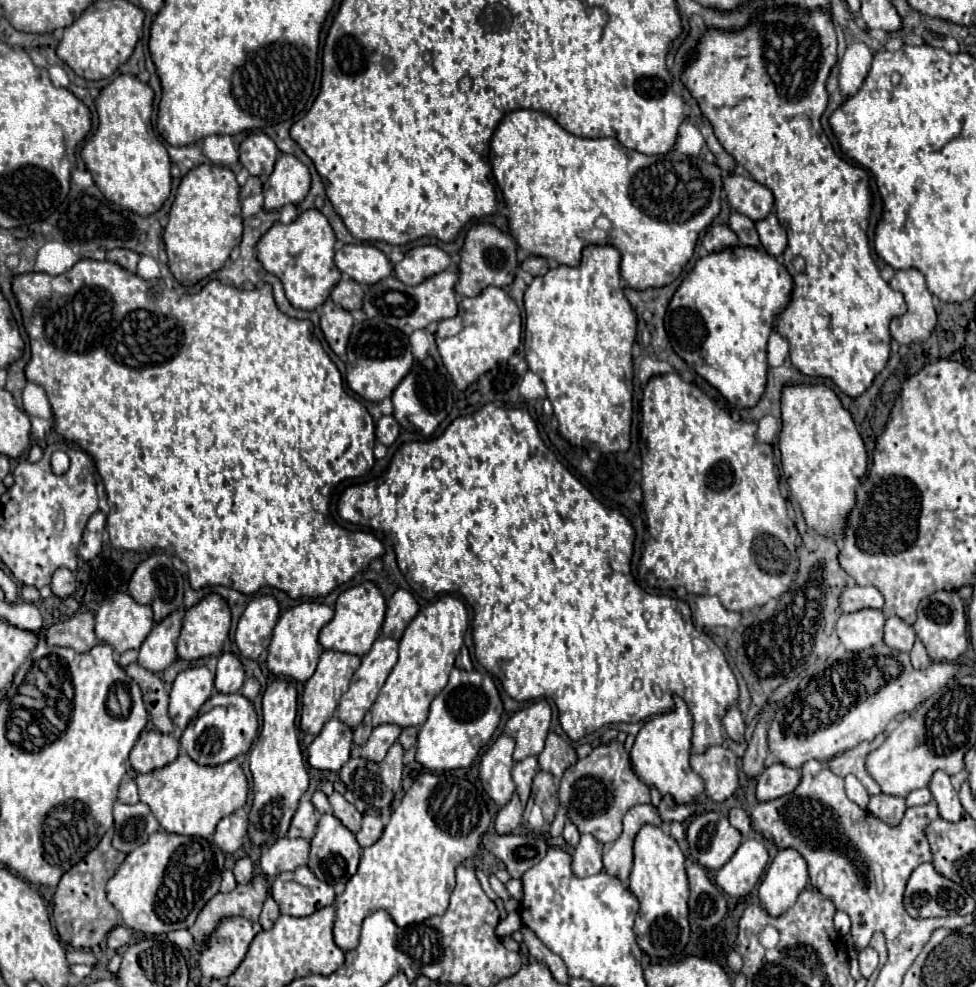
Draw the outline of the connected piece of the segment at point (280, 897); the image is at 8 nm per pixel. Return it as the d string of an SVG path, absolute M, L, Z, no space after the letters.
M308 866L282 872L272 882L272 898L282 914L308 916L324 906L334 904L334 890L320 882Z

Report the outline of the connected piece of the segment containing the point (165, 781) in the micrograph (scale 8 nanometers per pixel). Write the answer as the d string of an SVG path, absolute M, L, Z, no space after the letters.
M180 752L180 756L172 764L160 770L138 774L136 784L140 800L150 806L160 826L166 832L186 836L210 836L224 816L234 814L248 800L248 780L238 760L230 760L220 766L202 766L196 764L186 752Z

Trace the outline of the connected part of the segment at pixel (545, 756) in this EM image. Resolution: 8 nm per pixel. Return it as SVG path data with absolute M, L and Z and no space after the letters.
M550 732L548 738L546 738L546 746L544 746L542 754L538 756L540 770L546 770L546 772L554 774L556 778L562 778L562 774L572 764L576 764L576 760L578 760L576 750L564 738Z

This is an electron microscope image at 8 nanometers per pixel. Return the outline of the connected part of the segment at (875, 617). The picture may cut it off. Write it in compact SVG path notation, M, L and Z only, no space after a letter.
M862 608L850 614L842 614L836 624L840 642L850 652L860 652L872 644L882 642L884 612L876 608Z

